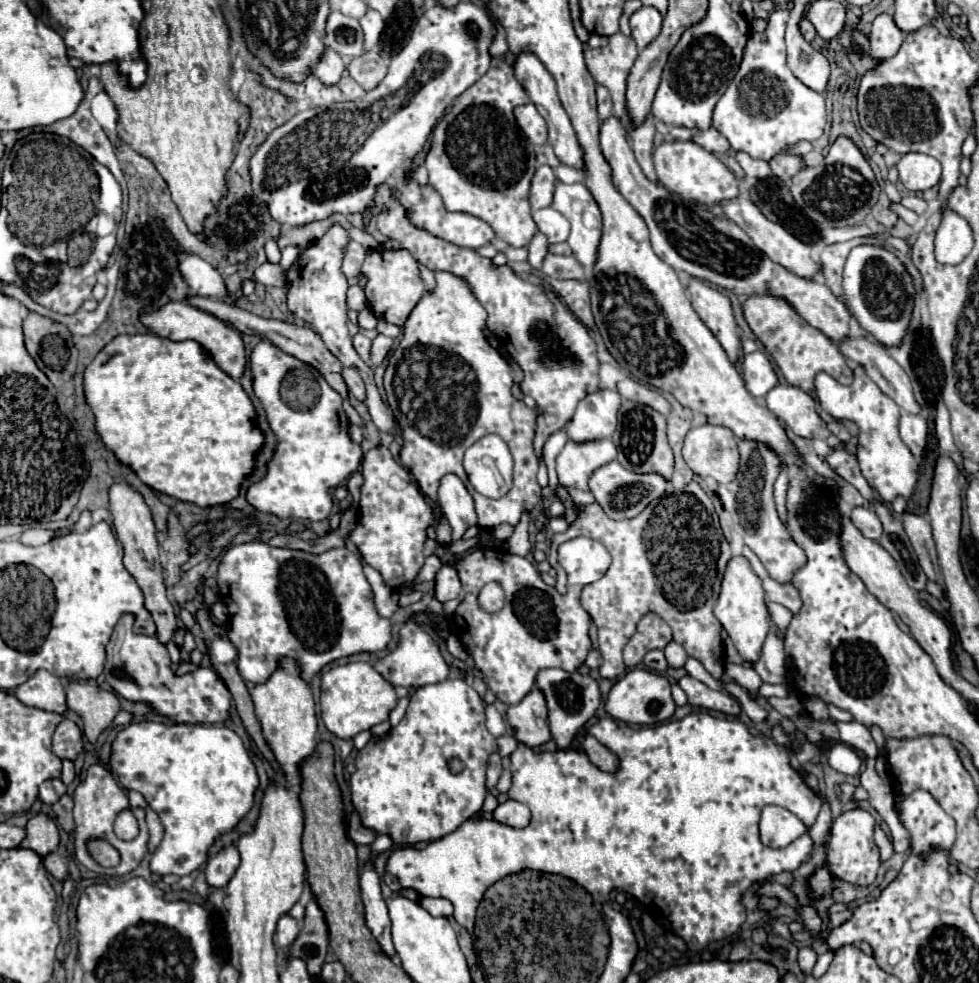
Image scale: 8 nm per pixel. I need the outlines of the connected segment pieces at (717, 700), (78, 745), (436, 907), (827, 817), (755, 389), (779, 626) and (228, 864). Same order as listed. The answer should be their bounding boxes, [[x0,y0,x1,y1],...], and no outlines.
[[678,675,740,715],[52,719,84,761],[420,897,452,917],[808,797,832,847],[742,351,778,397],[768,603,792,637],[204,845,240,889]]

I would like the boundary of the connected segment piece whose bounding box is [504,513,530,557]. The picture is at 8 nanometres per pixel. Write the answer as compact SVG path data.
M524 513L520 523L514 529L514 535L504 543L504 549L514 555L528 555L530 543L528 543L528 523L530 523L530 513Z

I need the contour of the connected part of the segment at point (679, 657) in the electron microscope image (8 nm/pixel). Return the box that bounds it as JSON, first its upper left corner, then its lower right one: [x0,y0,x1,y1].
[664,641,688,669]

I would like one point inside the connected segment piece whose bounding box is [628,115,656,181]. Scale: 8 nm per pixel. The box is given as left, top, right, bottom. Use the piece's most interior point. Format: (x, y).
(641, 138)

